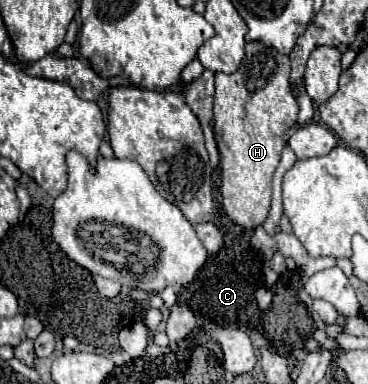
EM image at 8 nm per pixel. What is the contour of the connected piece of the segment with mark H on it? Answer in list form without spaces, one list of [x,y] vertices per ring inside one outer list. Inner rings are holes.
[[[247,43],[245,59],[237,73],[231,73],[231,75],[215,73],[213,129],[215,129],[215,141],[221,157],[221,197],[223,197],[221,203],[229,219],[243,229],[255,229],[263,225],[263,221],[267,219],[269,205],[271,205],[271,179],[281,159],[285,133],[297,123],[299,105],[291,93],[289,71],[291,71],[291,63],[287,55],[281,55],[279,51],[265,47],[263,43]]]

